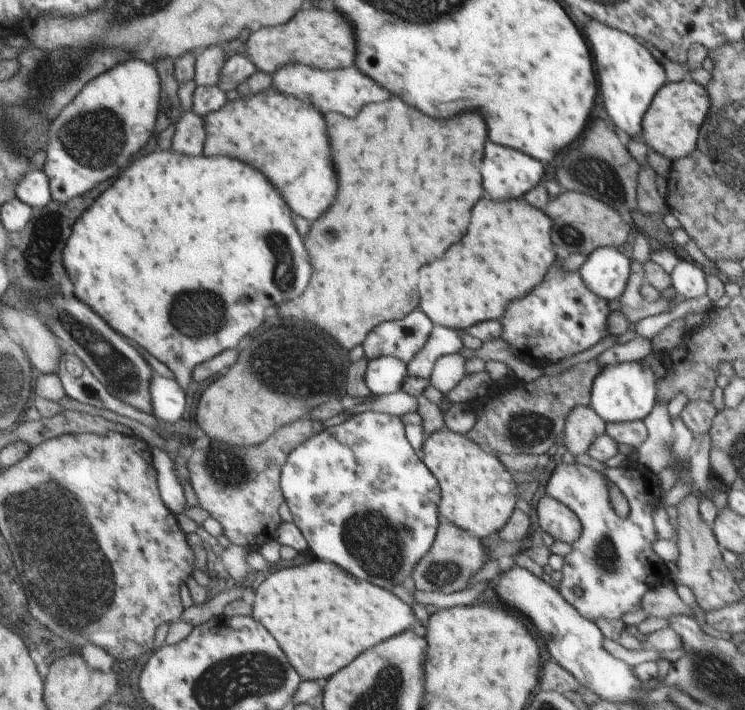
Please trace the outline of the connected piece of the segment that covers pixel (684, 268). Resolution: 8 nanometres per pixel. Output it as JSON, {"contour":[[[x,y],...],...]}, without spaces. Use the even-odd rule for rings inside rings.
{"contour":[[[678,260],[670,275],[674,290],[684,298],[700,298],[707,294],[706,274],[696,262]]]}

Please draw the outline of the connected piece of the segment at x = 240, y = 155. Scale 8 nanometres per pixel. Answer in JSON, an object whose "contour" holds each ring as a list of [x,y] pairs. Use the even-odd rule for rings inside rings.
{"contour":[[[286,64],[272,75],[273,88],[254,94],[248,98],[241,98],[227,103],[219,110],[204,117],[204,130],[206,139],[204,142],[204,154],[224,154],[234,156],[242,162],[254,164],[260,172],[264,172],[284,194],[286,206],[290,210],[300,214],[306,220],[316,220],[330,208],[330,204],[336,200],[336,172],[330,156],[330,142],[328,142],[328,130],[324,122],[323,114],[337,112],[340,115],[354,118],[364,104],[370,102],[384,102],[390,98],[390,92],[384,90],[380,84],[376,84],[372,78],[362,74],[355,65],[348,68],[326,70],[310,68],[304,64]]]}

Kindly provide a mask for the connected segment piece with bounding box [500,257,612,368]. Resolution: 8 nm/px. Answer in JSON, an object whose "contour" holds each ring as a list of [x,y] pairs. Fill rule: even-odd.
{"contour":[[[557,257],[548,268],[542,284],[535,286],[522,298],[534,298],[534,302],[526,304],[530,306],[526,308],[526,314],[518,318],[506,316],[504,330],[502,326],[500,334],[500,340],[510,346],[508,352],[512,352],[512,356],[521,362],[542,368],[588,350],[608,335],[608,318],[612,313],[609,301],[586,288],[579,270],[566,272],[562,268],[561,257]]]}

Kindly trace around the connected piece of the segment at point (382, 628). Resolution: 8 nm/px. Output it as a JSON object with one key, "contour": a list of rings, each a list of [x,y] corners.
{"contour":[[[316,559],[312,564],[280,569],[266,576],[256,588],[252,616],[274,636],[294,672],[304,681],[329,679],[346,664],[350,664],[362,652],[374,648],[378,642],[392,638],[416,624],[416,616],[406,602],[402,602],[392,591],[356,578],[348,571],[331,562]]]}

